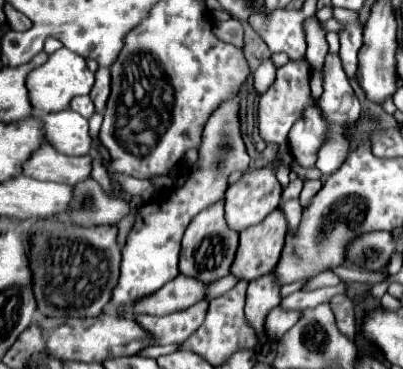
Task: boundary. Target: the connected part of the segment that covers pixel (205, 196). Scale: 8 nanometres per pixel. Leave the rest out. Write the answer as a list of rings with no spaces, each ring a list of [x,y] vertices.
[[[241,93],[237,95],[237,97],[233,97],[231,101],[227,101],[227,105],[221,105],[211,117],[209,117],[209,121],[207,121],[207,125],[205,125],[205,129],[203,129],[203,145],[199,147],[199,169],[195,171],[195,173],[191,173],[189,177],[187,177],[187,181],[181,185],[181,187],[177,187],[175,191],[173,191],[173,195],[167,195],[167,199],[161,199],[161,201],[151,201],[151,203],[145,203],[143,207],[141,207],[141,211],[139,211],[139,215],[137,215],[137,221],[135,221],[135,227],[131,229],[131,233],[129,233],[129,239],[127,239],[127,245],[125,245],[125,249],[123,249],[123,261],[121,261],[121,275],[119,275],[119,281],[117,281],[117,285],[115,285],[115,289],[113,289],[113,293],[111,293],[111,307],[117,307],[117,305],[133,305],[135,301],[139,301],[139,299],[143,299],[143,297],[147,297],[147,295],[151,295],[151,293],[155,293],[159,287],[163,287],[167,281],[171,281],[175,275],[179,275],[179,269],[177,269],[177,263],[179,263],[179,249],[181,249],[181,237],[183,237],[183,233],[185,233],[185,229],[187,229],[187,225],[189,225],[189,221],[197,215],[197,213],[201,213],[203,209],[207,209],[209,205],[213,205],[215,201],[219,201],[219,197],[223,197],[225,195],[225,191],[227,191],[227,177],[229,177],[229,173],[233,173],[233,171],[247,171],[247,167],[249,167],[249,155],[245,153],[245,143],[243,143],[243,139],[241,139],[241,133],[239,133],[239,119],[237,119],[237,103],[239,103],[239,97],[241,97]]]

